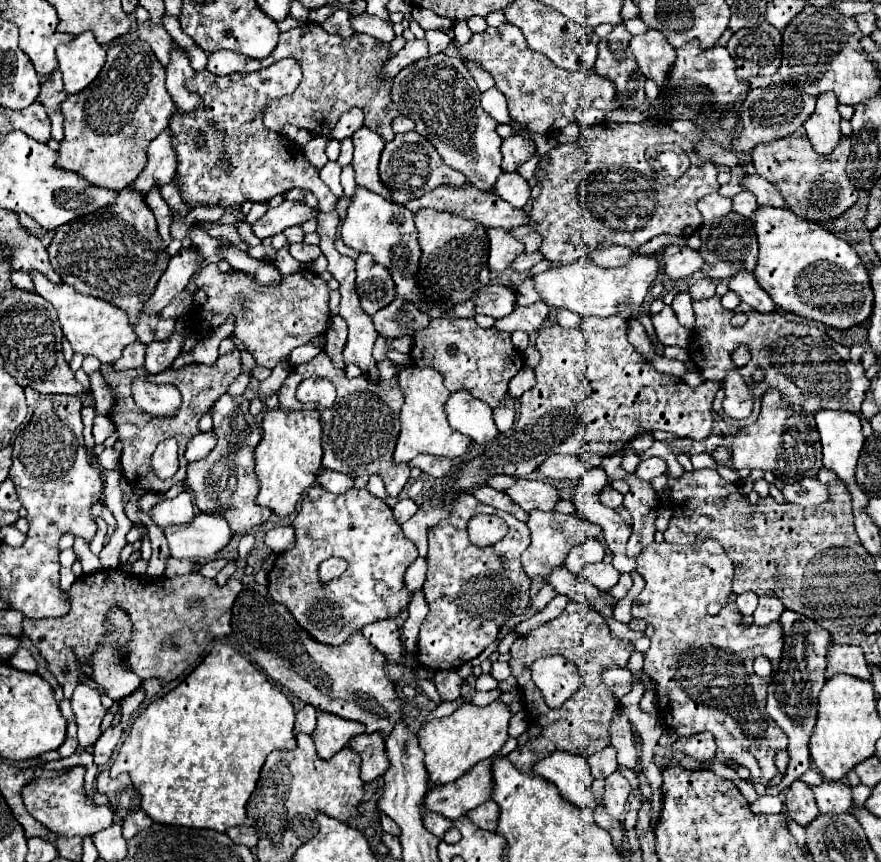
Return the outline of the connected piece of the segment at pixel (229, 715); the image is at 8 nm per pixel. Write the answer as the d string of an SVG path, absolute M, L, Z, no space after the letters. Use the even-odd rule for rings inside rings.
M215 644L203 662L175 690L153 700L133 720L111 766L111 776L119 776L121 772L131 776L141 794L141 809L153 822L225 832L245 822L245 804L257 784L265 758L275 748L293 750L297 746L293 722L293 704L281 688L269 682L259 668L229 644Z

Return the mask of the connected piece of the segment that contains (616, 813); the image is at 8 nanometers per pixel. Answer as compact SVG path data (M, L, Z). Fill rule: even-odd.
M613 772L611 776L605 778L605 794L603 794L603 804L605 810L611 818L615 820L623 820L625 808L627 808L627 796L631 792L631 784L627 782L625 776L621 776L619 772Z

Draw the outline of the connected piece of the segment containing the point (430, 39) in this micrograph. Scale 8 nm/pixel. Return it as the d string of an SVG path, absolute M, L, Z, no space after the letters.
M427 30L425 40L427 40L427 46L429 46L429 54L439 54L451 42L451 38L447 34L443 34L441 30Z

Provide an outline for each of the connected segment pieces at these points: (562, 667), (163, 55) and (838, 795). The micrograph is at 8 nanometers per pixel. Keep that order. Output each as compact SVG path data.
M559 656L535 660L531 666L531 674L549 708L561 708L581 686L577 666Z
M147 20L147 22L137 22L137 32L139 38L145 40L151 46L151 50L157 56L157 60L163 66L167 66L169 64L169 48L171 48L173 40L165 32L165 28L159 26L159 24L153 24L151 20Z
M823 780L819 786L813 786L813 794L819 806L819 812L823 814L839 814L839 812L849 812L853 806L851 798L851 786L837 780Z

